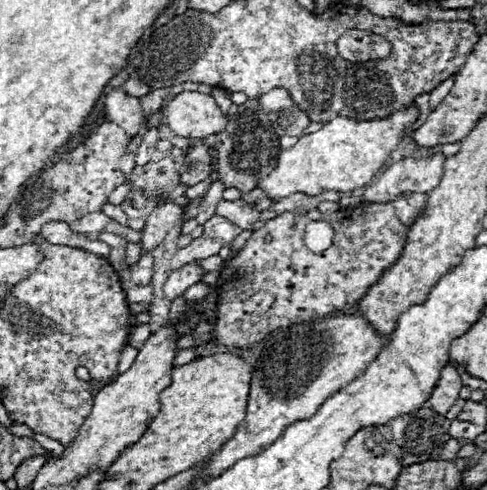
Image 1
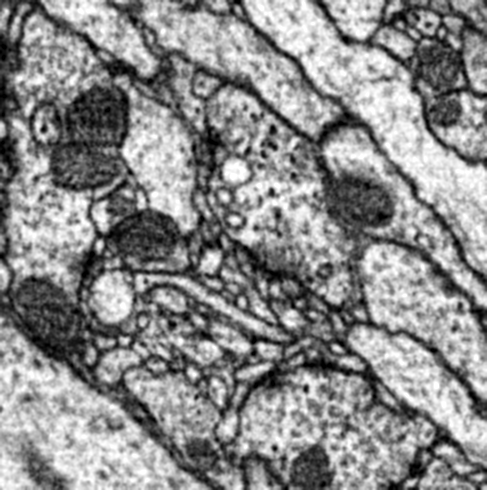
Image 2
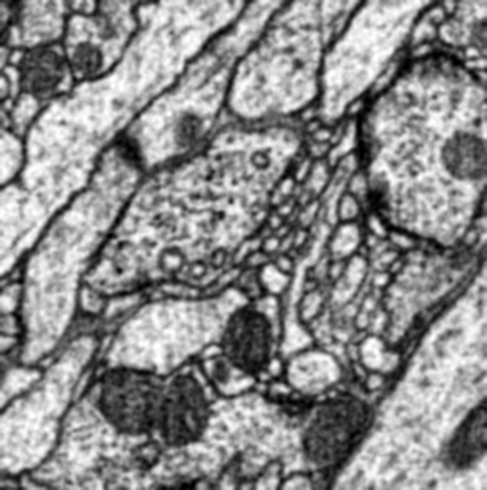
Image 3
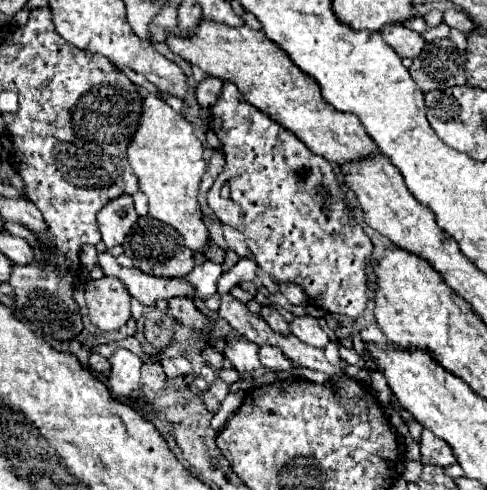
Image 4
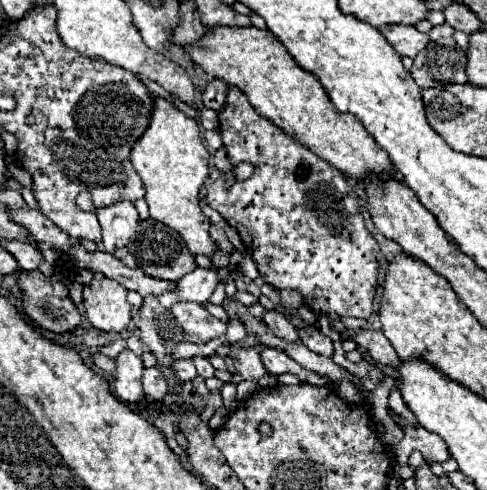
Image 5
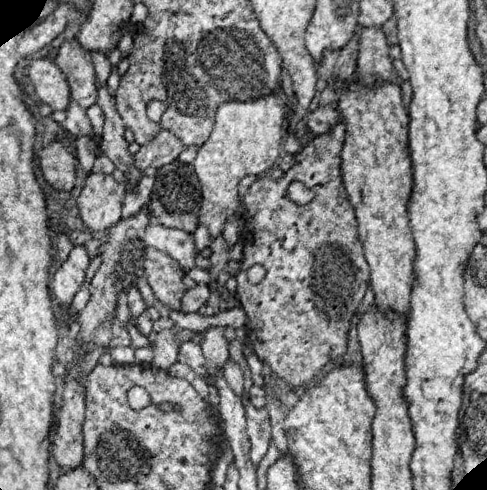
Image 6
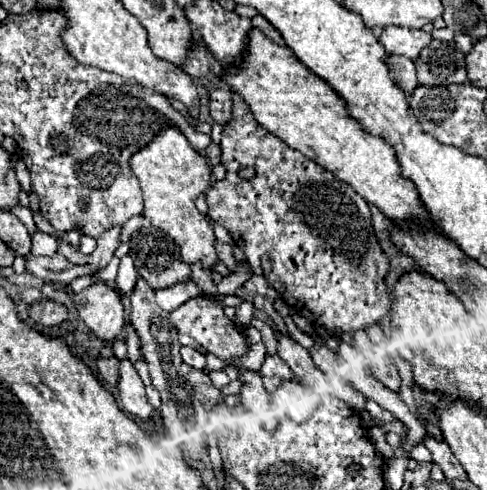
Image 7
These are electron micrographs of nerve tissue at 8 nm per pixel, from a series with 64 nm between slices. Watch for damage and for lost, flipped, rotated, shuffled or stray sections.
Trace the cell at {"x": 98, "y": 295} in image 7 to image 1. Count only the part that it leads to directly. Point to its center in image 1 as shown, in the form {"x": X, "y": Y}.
{"x": 192, "y": 115}

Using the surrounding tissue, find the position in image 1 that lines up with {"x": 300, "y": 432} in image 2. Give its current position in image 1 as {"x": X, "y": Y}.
{"x": 57, "y": 304}

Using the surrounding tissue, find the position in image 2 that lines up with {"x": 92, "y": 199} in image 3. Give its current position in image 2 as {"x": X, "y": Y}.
{"x": 306, "y": 99}

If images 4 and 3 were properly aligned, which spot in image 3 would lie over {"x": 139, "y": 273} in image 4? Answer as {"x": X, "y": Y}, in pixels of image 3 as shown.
{"x": 283, "y": 346}

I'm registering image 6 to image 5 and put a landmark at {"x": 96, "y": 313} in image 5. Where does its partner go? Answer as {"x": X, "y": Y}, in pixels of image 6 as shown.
{"x": 88, "y": 199}

